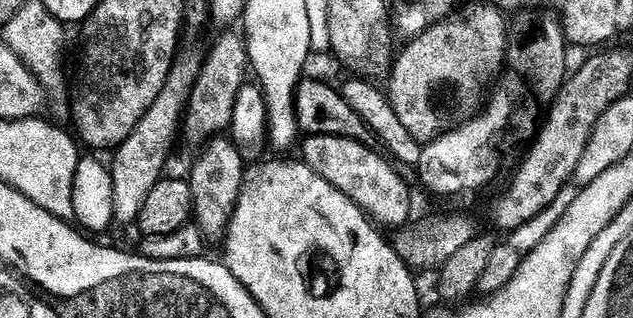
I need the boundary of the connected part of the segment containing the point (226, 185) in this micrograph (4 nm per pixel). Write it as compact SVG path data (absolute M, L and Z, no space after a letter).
M219 136L206 143L203 155L191 170L191 218L193 226L200 230L211 242L222 243L227 237L227 229L235 211L235 205L243 183L244 160L231 142L230 137Z

